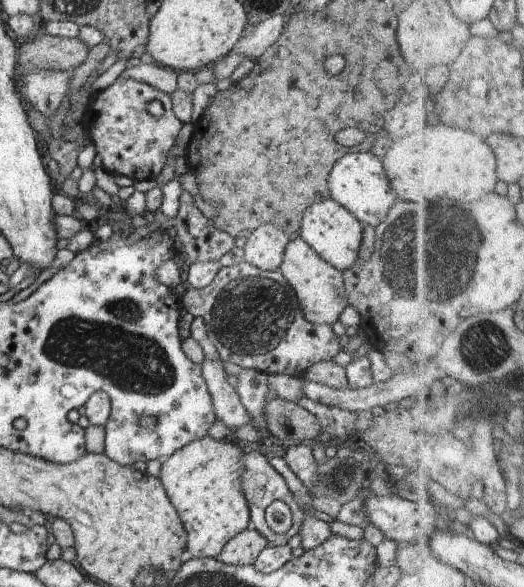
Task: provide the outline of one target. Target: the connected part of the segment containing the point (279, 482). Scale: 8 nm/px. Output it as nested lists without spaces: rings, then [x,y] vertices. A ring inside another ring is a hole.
[[[252,451],[250,453],[246,453],[244,455],[243,464],[245,465],[244,474],[242,474],[242,488],[244,490],[244,494],[246,496],[246,500],[248,502],[250,518],[250,525],[256,529],[264,538],[267,540],[268,547],[274,547],[278,545],[286,545],[288,540],[296,534],[302,526],[302,522],[304,522],[304,516],[306,516],[306,512],[302,509],[294,498],[292,497],[292,492],[288,489],[286,482],[284,481],[284,477],[280,475],[271,465],[268,459],[259,451]],[[282,500],[282,502],[286,502],[288,506],[290,506],[290,510],[292,510],[293,514],[293,522],[291,524],[291,528],[288,529],[288,532],[284,532],[284,534],[278,534],[278,532],[272,532],[270,530],[270,526],[266,524],[265,512],[266,508],[272,504],[272,502],[276,502]]]

